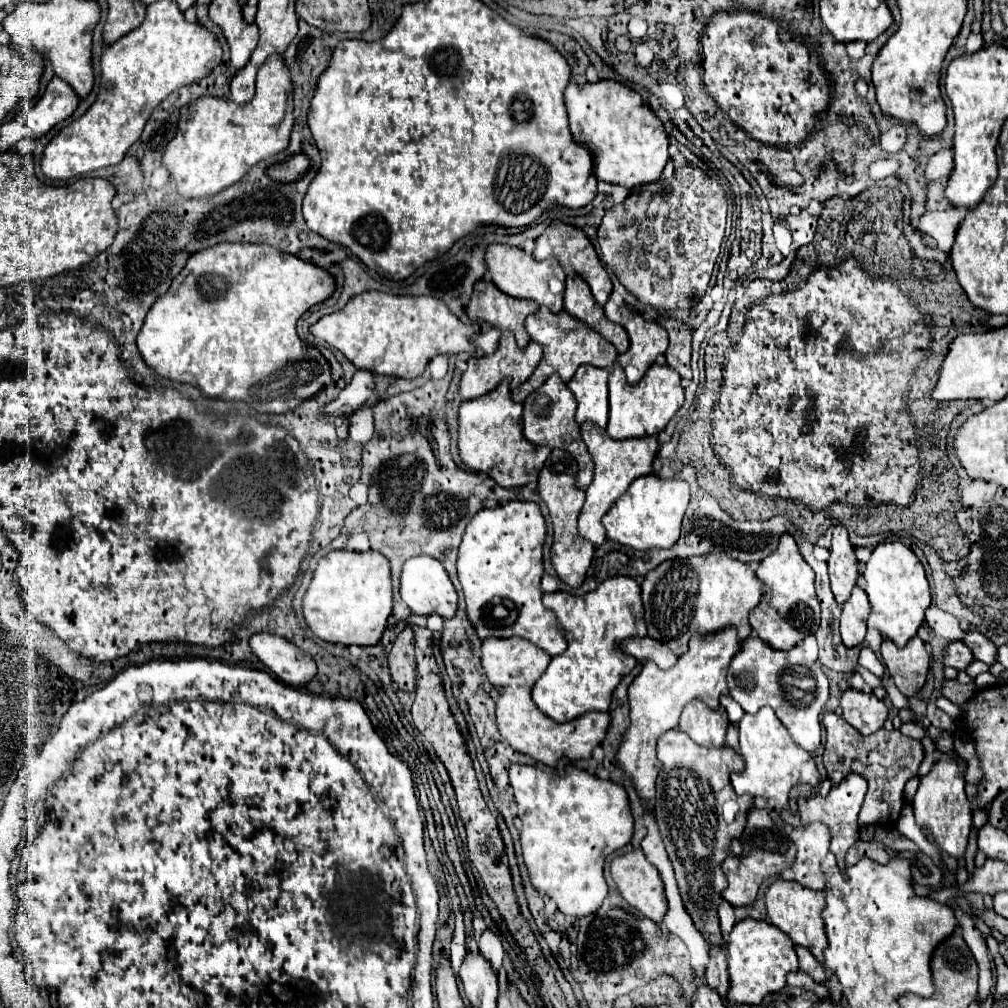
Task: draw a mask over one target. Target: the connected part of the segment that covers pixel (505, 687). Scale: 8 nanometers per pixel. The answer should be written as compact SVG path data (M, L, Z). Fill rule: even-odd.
M518 636L510 640L494 640L486 638L482 642L482 668L488 678L488 682L496 688L503 690L496 702L496 724L500 736L522 754L532 756L538 762L544 762L548 766L554 766L560 758L568 760L588 760L592 754L592 748L596 748L606 734L606 728L610 724L608 712L586 712L580 718L574 718L572 722L558 724L544 716L538 706L532 702L531 691L534 682L540 678L540 674L546 670L550 662L550 656L542 652L540 648L534 648L534 644L526 644L524 640L518 640Z

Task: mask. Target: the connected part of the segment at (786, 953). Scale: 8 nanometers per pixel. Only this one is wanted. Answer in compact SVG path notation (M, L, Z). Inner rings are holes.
M766 920L736 922L728 936L728 1002L730 1004L760 1004L766 994L778 992L786 986L786 974L798 970L796 948L780 928Z

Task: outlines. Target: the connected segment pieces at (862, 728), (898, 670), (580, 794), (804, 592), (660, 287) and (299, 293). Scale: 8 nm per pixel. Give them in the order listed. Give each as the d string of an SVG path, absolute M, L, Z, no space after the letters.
M846 690L840 700L842 716L848 724L852 724L862 736L874 734L882 728L888 718L888 708L874 694Z
M914 636L904 648L900 648L894 642L884 640L880 652L896 688L908 698L914 696L924 686L930 670L930 654L924 642Z
M514 764L510 768L510 786L522 822L522 856L534 890L552 898L566 916L580 918L596 912L608 894L602 870L604 860L628 844L634 830L626 790L610 780L598 780L572 764L566 766L562 776Z
M782 534L778 548L760 562L756 576L764 584L764 594L762 602L750 612L750 626L762 642L776 650L788 650L806 636L816 634L820 628L820 606L814 592L814 570L800 556L790 534Z
M682 166L674 172L672 178L668 180L658 180L654 184L646 184L642 188L636 188L630 192L630 196L620 202L620 204L614 204L606 216L602 218L602 224L598 228L598 244L600 244L600 252L602 252L602 260L604 264L616 274L616 278L620 280L620 284L632 294L636 296L644 306L652 306L652 308L658 308L658 310L690 310L694 308L700 298L704 296L704 292L708 290L708 284L710 284L710 276L712 276L712 270L714 270L714 264L718 260L718 254L720 254L720 246L722 246L722 240L724 240L724 226L726 226L726 194L722 190L722 186L712 180L706 172L702 172L700 168L696 166Z
M218 244L214 248L208 248L208 250L202 250L202 252L196 252L194 256L190 256L190 260L182 268L182 272L172 280L170 290L152 304L152 308L150 308L146 320L144 320L144 326L138 334L136 344L138 344L140 356L144 358L146 366L150 366L162 378L168 378L172 382L192 384L210 398L222 398L222 400L228 400L228 402L246 402L248 406L252 406L252 412L258 412L258 414L284 414L288 410L298 408L304 400L312 398L324 386L328 386L332 382L332 372L330 372L328 360L316 348L304 344L298 338L296 322L314 304L320 304L320 302L328 300L332 296L334 288L336 288L334 278L324 268L318 268L310 262L304 262L298 256L284 254L284 252L278 252L274 248L258 246L258 244Z

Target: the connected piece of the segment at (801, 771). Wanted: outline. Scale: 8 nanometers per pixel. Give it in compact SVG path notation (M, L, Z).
M770 706L760 708L758 714L750 716L744 714L744 718L738 724L740 728L740 756L744 758L744 770L738 774L732 774L732 786L736 794L750 794L750 796L762 796L770 802L774 802L780 808L788 808L788 794L796 784L810 784L816 786L820 782L820 774L811 754L798 748L782 722L776 718L774 710Z

